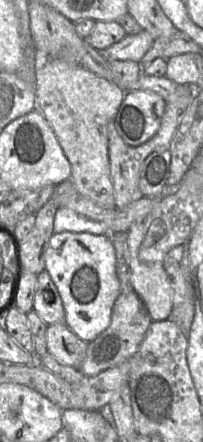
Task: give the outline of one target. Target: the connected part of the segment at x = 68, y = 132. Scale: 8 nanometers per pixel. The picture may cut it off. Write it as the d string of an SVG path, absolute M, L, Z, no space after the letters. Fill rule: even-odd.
M44 53L34 55L36 108L51 126L71 165L75 191L106 207L116 207L110 175L108 129L126 91L97 76L82 65L50 59Z

